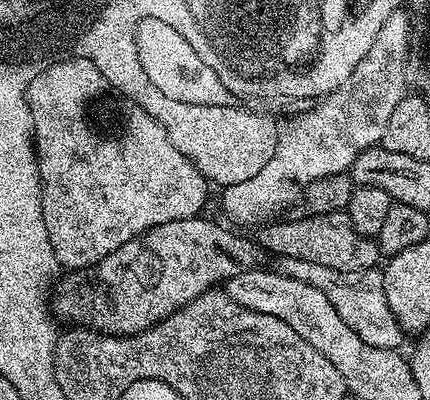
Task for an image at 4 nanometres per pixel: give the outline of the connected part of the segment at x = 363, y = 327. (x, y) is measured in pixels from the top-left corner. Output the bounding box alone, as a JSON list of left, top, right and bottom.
[274,256,405,350]

